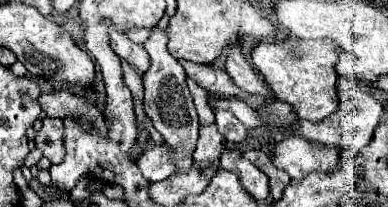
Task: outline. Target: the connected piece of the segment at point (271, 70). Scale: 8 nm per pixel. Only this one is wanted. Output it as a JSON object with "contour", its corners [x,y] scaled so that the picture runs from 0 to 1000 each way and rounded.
{"contour":[[[722,193],[722,203],[675,203],[649,242],[649,300],[701,425],[716,483],[742,493],[758,541],[799,589],[825,589],[851,560],[866,512],[866,338],[871,222],[845,193]]]}

